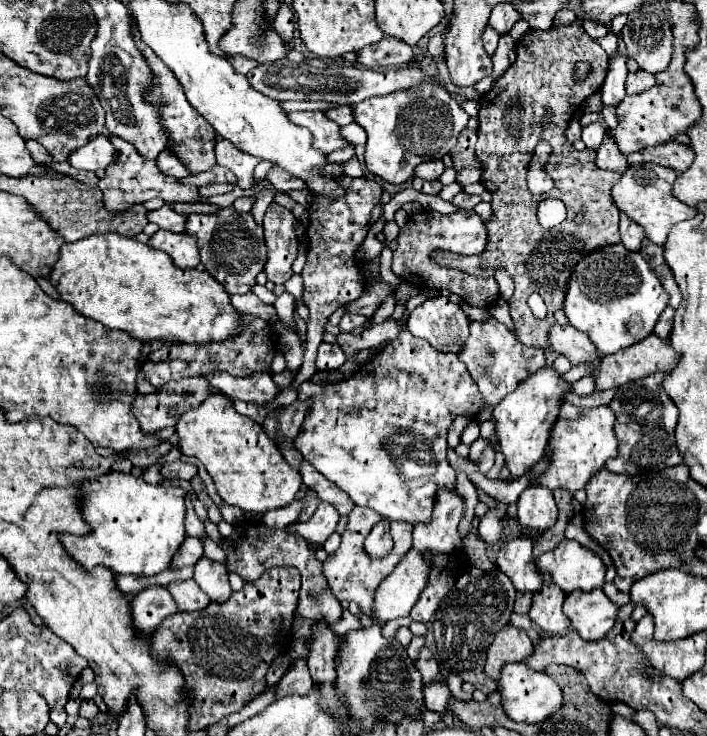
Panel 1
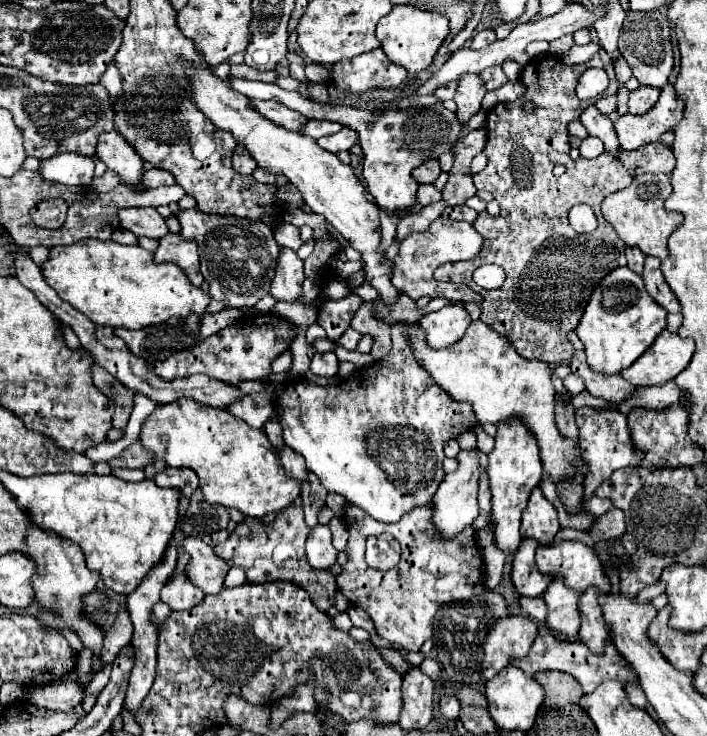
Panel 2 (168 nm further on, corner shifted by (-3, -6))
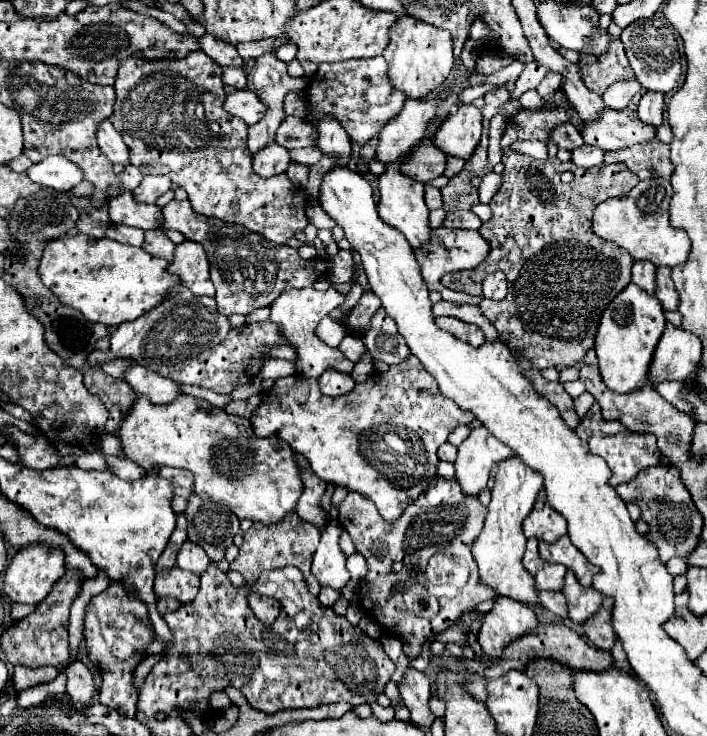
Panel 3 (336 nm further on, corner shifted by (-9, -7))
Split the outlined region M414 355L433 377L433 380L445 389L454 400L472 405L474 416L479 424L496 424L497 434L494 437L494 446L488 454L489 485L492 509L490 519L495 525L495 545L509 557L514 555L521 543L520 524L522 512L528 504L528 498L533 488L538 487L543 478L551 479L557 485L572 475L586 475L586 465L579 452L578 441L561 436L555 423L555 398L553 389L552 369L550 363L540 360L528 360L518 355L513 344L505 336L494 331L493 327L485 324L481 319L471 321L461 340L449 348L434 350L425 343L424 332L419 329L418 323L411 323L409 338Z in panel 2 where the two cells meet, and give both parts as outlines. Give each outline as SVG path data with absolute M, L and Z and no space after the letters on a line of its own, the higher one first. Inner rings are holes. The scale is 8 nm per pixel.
M481 319L471 321L461 340L449 348L441 350L430 348L425 343L424 332L419 329L418 323L411 323L408 340L412 344L418 362L426 368L433 380L445 389L454 400L472 405L474 416L479 424L497 424L507 422L509 417L514 417L530 428L531 434L534 435L538 444L538 451L540 451L543 478L549 478L552 483L558 485L564 479L571 478L572 475L586 475L586 465L581 458L578 441L561 436L555 423L554 409L557 395L551 383L552 364L542 363L536 359L528 360L518 355L513 344L510 344L505 336L494 331L493 327L489 327Z
M514 417L507 422L497 423L497 434L494 437L494 446L488 454L489 485L492 509L490 519L495 525L495 545L509 557L514 555L521 543L520 524L522 512L528 504L528 498L533 488L538 487L543 479L542 463L538 444L530 428Z

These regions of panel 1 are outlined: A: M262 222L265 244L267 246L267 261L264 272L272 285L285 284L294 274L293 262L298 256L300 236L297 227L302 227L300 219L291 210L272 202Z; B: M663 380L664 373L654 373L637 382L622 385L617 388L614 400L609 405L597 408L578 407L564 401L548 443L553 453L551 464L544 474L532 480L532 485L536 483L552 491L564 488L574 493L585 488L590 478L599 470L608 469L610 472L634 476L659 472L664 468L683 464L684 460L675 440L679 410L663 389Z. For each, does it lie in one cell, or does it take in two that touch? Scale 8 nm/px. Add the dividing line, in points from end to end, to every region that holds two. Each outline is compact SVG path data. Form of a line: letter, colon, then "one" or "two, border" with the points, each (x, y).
A: one
B: two, border (609, 404), (615, 415), (613, 432), (618, 444), (617, 453), (604, 465), (605, 468)

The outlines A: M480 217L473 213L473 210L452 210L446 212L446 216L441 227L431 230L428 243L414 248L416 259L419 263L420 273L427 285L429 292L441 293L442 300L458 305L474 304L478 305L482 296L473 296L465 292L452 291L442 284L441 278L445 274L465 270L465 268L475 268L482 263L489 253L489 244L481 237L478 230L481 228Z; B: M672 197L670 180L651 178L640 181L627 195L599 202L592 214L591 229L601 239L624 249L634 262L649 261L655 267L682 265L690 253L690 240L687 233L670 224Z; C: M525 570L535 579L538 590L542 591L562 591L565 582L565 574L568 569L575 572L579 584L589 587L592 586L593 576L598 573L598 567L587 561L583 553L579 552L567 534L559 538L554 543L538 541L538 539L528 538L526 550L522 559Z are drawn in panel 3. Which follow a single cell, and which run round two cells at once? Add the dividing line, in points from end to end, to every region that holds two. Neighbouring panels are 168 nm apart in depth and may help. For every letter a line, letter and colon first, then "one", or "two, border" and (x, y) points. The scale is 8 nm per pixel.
A: two, border (442, 226), (449, 228), (471, 228), (477, 231)
B: one
C: two, border (538, 541), (538, 553), (545, 560), (562, 564), (568, 568)

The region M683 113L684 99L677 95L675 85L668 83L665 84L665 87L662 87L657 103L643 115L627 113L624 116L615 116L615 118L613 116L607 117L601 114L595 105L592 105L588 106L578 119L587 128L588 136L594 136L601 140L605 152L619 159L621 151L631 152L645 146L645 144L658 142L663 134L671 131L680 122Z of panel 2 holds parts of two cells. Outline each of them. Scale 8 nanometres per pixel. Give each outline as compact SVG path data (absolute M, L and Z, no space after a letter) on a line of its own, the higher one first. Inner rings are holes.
M665 84L651 110L643 115L627 113L614 118L616 131L622 151L631 152L645 144L658 142L667 131L680 122L684 113L684 99L677 95L673 84Z
M595 105L588 106L578 118L585 128L587 128L588 136L594 136L601 140L604 145L605 152L619 159L622 148L619 145L619 140L616 131L614 131L613 116L607 117Z

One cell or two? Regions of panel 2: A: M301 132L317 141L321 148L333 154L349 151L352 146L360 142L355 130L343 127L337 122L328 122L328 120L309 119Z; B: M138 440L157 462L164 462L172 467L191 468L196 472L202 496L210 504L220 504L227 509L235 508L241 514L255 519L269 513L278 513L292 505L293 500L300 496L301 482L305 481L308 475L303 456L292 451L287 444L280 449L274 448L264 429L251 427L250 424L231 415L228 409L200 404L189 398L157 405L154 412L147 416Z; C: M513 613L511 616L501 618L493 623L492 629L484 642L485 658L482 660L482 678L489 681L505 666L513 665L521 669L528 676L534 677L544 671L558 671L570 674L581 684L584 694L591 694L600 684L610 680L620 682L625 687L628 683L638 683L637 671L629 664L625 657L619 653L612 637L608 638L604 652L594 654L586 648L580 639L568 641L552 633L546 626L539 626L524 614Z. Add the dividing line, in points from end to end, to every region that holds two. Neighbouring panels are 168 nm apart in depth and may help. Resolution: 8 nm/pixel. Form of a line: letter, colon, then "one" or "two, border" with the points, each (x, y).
A: two, border (343, 127), (332, 134), (322, 135), (315, 140)
B: two, border (276, 449), (281, 467), (291, 477), (300, 482)
C: two, border (539, 626), (529, 652), (522, 658), (515, 658), (511, 664)

